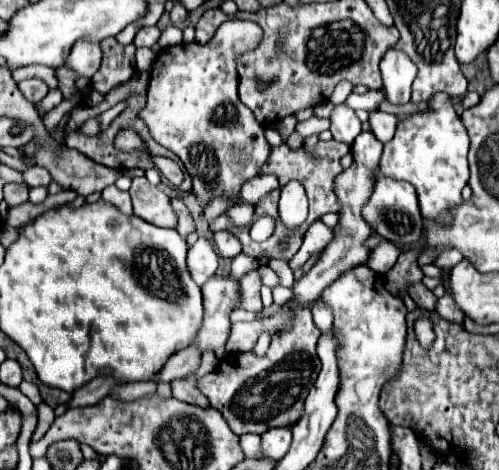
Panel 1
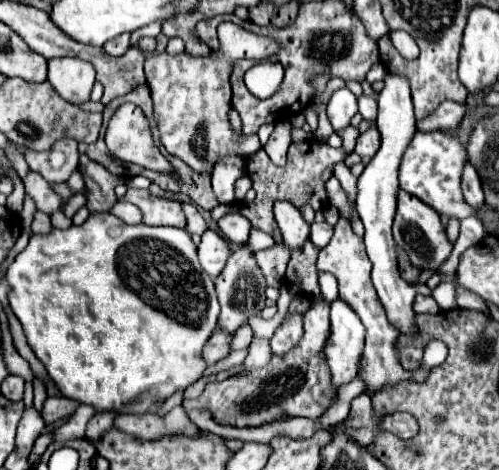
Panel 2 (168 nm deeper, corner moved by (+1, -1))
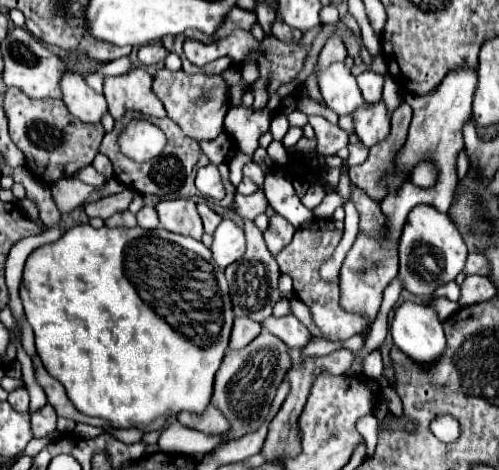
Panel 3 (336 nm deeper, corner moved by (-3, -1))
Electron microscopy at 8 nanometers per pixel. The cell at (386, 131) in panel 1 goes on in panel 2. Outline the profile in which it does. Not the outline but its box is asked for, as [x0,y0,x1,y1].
[358,95,376,123]

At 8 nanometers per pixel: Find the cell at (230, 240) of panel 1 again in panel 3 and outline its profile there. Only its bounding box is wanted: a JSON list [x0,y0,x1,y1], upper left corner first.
[234,191,268,219]

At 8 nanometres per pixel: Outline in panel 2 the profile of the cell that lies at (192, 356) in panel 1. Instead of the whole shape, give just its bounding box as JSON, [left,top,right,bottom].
[202,329,230,365]

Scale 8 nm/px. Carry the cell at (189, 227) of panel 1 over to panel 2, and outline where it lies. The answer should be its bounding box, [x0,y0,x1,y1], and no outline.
[182,203,206,235]

